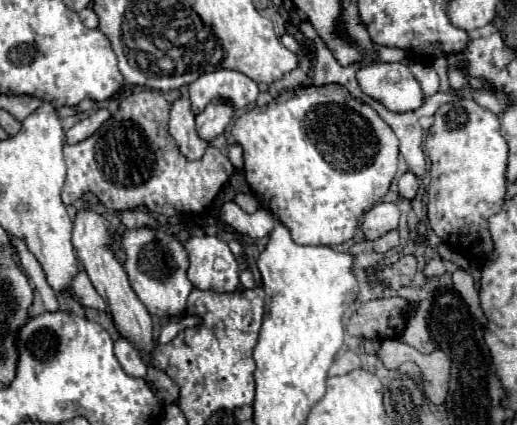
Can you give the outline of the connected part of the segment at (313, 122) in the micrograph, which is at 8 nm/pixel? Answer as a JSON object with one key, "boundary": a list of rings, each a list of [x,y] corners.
{"boundary":[[[337,83],[325,87],[299,86],[280,94],[279,99],[269,105],[253,107],[235,119],[227,143],[243,147],[243,169],[251,191],[263,209],[271,211],[273,217],[289,227],[293,241],[299,245],[335,247],[351,241],[365,211],[379,203],[389,191],[397,171],[399,143],[387,125],[377,127],[371,123],[365,111],[361,111],[361,105],[363,103]]]}

